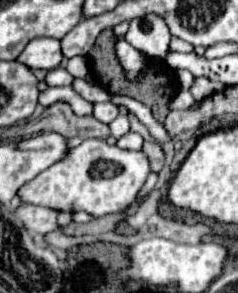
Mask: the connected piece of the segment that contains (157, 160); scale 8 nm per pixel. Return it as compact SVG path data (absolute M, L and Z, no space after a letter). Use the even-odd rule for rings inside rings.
M152 141L152 143L144 143L142 151L146 153L146 157L150 161L150 171L158 173L164 167L164 151L162 151L162 147Z

